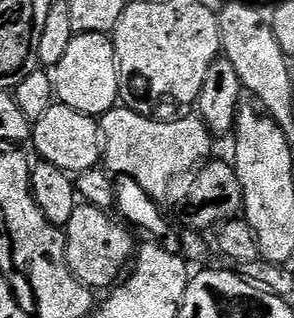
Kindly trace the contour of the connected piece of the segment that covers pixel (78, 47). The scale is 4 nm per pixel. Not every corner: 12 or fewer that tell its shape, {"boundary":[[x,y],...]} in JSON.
{"boundary":[[106,33],[74,35],[49,72],[54,97],[100,118],[119,104]]}

